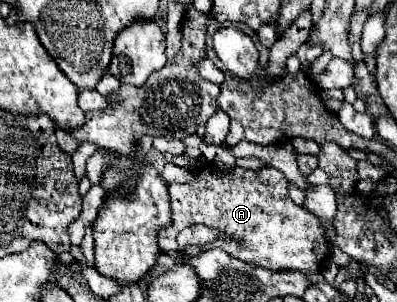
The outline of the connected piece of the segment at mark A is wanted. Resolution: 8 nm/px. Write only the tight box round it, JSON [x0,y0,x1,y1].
[158,163,330,271]

